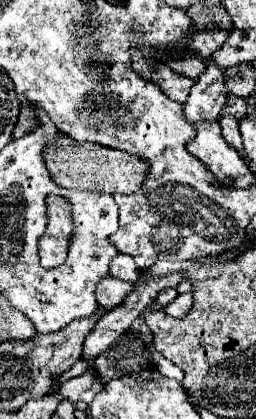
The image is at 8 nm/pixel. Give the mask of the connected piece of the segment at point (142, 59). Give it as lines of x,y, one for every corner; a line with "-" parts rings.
130,47
130,57
132,57
132,69
142,77
142,79
148,79
148,81
154,81
162,93
166,93
170,99
178,101
178,103
184,103
194,81
174,73
168,65
164,63
158,63
158,61
150,61
146,59
146,55
142,53
142,49
138,47

